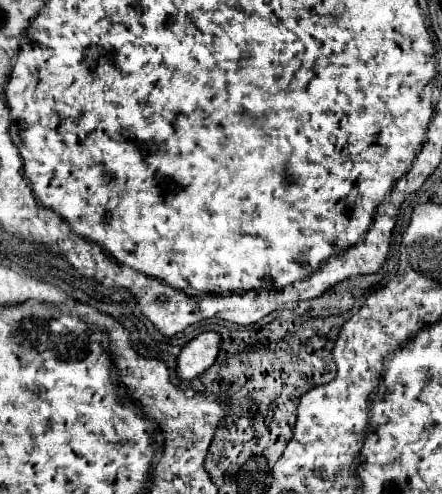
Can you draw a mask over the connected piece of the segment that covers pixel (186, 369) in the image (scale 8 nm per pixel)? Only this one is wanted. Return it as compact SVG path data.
M203 332L191 342L187 342L177 356L177 376L181 380L193 380L201 376L219 354L221 336L217 332Z

